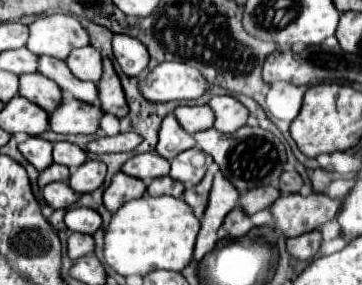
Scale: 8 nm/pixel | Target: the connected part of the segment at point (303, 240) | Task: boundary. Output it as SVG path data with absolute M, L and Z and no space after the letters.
M317 231L305 233L301 237L287 239L287 251L289 251L289 255L295 257L295 259L301 259L301 261L313 259L317 249L319 249L319 245L321 245L321 235Z

